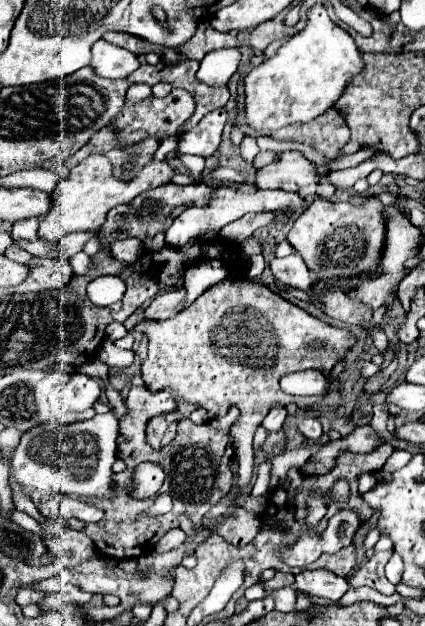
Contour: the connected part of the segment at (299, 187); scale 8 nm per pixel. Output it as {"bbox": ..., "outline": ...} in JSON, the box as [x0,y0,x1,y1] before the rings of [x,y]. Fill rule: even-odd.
{"bbox":[255,152,335,198],"outline":[[[283,152],[279,162],[269,164],[255,174],[255,184],[257,188],[293,192],[301,198],[329,198],[335,194],[335,186],[329,176],[315,172],[313,164],[299,152]]]}

